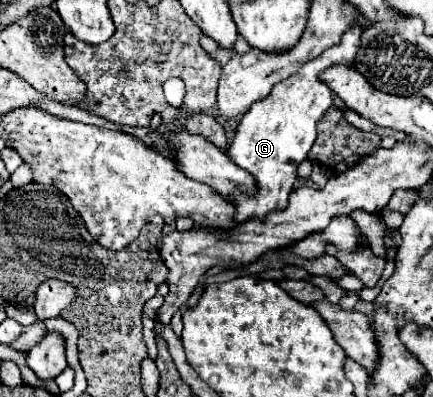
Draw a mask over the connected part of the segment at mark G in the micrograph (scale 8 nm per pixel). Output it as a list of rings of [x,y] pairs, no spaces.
[[[357,26],[347,30],[339,46],[333,46],[315,60],[303,64],[293,76],[275,84],[267,98],[257,100],[243,114],[227,154],[237,166],[245,168],[255,178],[257,192],[247,194],[235,190],[229,194],[229,202],[235,206],[233,220],[237,224],[251,218],[265,220],[269,212],[287,208],[287,198],[297,178],[297,164],[301,164],[307,158],[317,138],[317,122],[333,104],[333,92],[317,78],[317,74],[333,64],[353,64],[355,52],[359,50],[361,32],[363,28]]]

